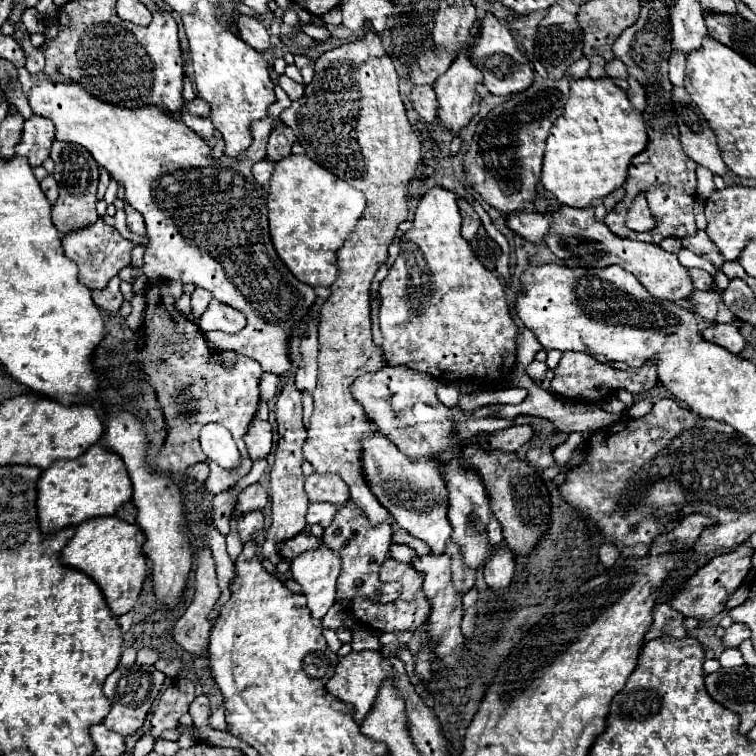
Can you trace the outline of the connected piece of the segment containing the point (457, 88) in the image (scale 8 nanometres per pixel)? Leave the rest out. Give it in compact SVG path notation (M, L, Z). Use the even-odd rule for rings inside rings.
M466 45L458 57L454 59L454 63L450 65L450 69L438 77L438 81L434 83L434 91L436 91L436 99L438 99L438 121L458 133L462 127L466 127L474 115L478 115L478 109L480 109L480 97L478 97L478 91L476 91L476 85L482 83L482 73L470 63L470 45Z

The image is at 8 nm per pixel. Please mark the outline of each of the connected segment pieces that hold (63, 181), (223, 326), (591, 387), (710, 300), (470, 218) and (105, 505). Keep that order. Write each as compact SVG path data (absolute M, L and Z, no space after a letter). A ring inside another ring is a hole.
M62 141L52 143L50 157L56 163L54 179L58 181L58 187L60 187L60 195L52 207L52 221L54 221L56 229L62 235L66 235L66 233L90 227L90 223L94 223L94 219L98 219L98 213L96 213L98 165L96 165L94 157L86 149L82 149L80 145L62 143Z
M212 299L202 321L202 331L222 331L222 333L238 333L246 327L246 315L238 313L238 309L220 303L218 299Z
M564 353L560 365L554 369L554 379L550 383L550 391L564 397L564 399L584 399L584 401L598 401L606 397L606 393L612 393L616 389L628 389L630 393L642 393L652 389L658 383L656 379L656 365L648 363L636 373L620 371L610 365L598 363L594 357L580 355L580 353ZM588 393L588 395L586 395Z
M696 291L696 293L690 293L690 299L688 299L688 301L698 303L696 313L698 313L702 319L714 321L716 311L718 311L718 301L720 301L720 297L722 297L722 293L712 293L712 291L710 291L710 293L700 293L700 291Z
M458 201L458 207L460 207L460 215L462 215L462 237L466 241L470 241L480 227L480 217L468 201Z
M92 445L78 459L54 461L48 469L42 471L38 479L38 523L44 535L58 533L66 527L80 525L92 517L114 515L114 511L130 501L132 483L120 455L110 453L102 445Z

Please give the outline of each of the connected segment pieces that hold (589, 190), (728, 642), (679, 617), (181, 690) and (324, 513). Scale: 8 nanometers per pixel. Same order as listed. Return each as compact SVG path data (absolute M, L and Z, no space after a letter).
M584 77L578 81L570 81L570 97L566 101L564 113L558 117L546 139L542 183L546 191L550 191L560 203L568 207L590 207L590 201L606 197L626 181L628 165L632 157L646 149L646 141L648 137L642 111L632 107L626 91L620 89L610 77L602 79Z
M732 623L728 629L726 629L726 635L724 635L724 645L726 647L738 647L744 639L750 637L750 629L746 623Z
M658 603L654 609L654 623L652 623L650 631L646 633L646 641L658 639L664 635L682 639L688 635L688 631L684 629L684 615L682 613L672 609L668 603Z
M174 679L168 689L160 695L158 707L152 713L152 729L150 735L154 739L160 737L166 729L176 729L180 717L188 711L194 701L194 683L190 679Z
M310 503L306 521L308 521L308 525L318 523L326 529L332 523L334 515L336 515L336 505L332 505L332 503Z

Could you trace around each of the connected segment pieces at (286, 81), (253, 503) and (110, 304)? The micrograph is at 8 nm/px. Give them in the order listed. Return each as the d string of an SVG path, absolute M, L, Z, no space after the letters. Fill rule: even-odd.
M286 75L278 77L278 81L280 81L280 87L286 91L286 95L288 95L292 101L296 101L296 99L300 99L300 97L302 97L302 93L304 93L304 85L300 85L300 83L292 81L292 79L290 79L290 77L286 77Z
M254 483L250 487L246 487L240 495L238 495L238 501L236 501L236 511L238 515L242 513L248 513L253 510L262 510L268 503L269 497L264 487L260 483Z
M112 277L106 289L94 291L92 299L94 299L96 307L110 311L110 313L116 313L122 307L122 301L124 301L122 293L120 293L120 277Z

